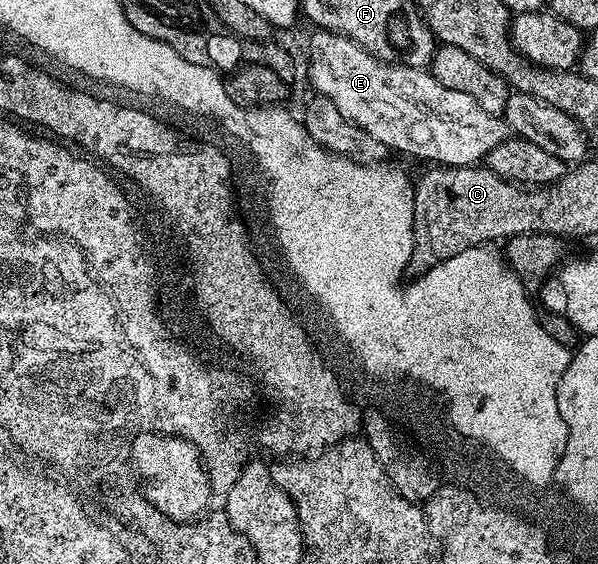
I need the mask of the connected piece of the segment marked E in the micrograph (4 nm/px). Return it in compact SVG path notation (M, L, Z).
M325 30L315 33L310 40L310 80L314 83L313 91L328 98L340 110L340 114L344 114L344 118L372 134L376 142L384 142L391 153L419 156L438 166L469 168L485 161L488 153L507 139L508 129L502 116L493 116L488 114L488 110L480 110L480 106L476 106L468 94L460 94L460 90L448 90L448 86L440 86L440 82L436 82L434 75L426 68L389 64L346 36Z

